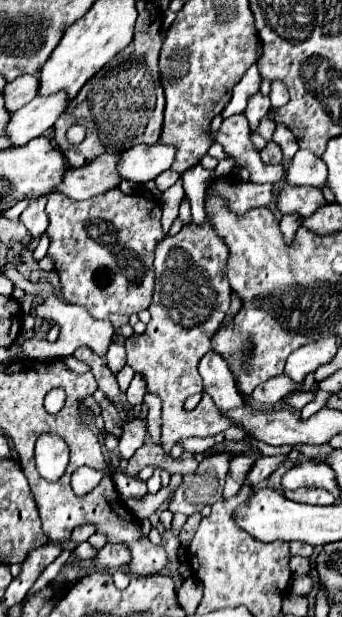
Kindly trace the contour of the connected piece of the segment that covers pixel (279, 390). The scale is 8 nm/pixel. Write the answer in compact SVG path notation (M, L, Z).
M284 373L262 383L252 391L252 399L262 405L273 405L283 397L290 394L290 391L300 391L302 385L294 385Z

